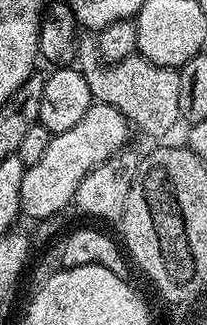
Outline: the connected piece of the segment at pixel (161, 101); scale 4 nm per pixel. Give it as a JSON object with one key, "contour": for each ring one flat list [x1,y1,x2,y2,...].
{"contour":[[94,40,78,42,75,61,79,72,85,75,85,83,89,83,92,98,98,104,121,111,121,115,125,115,138,132,140,129,151,137,163,137,175,124,180,124,181,103,177,96,181,88,179,69,157,67,157,63,149,63,138,55,108,63,100,55]]}

